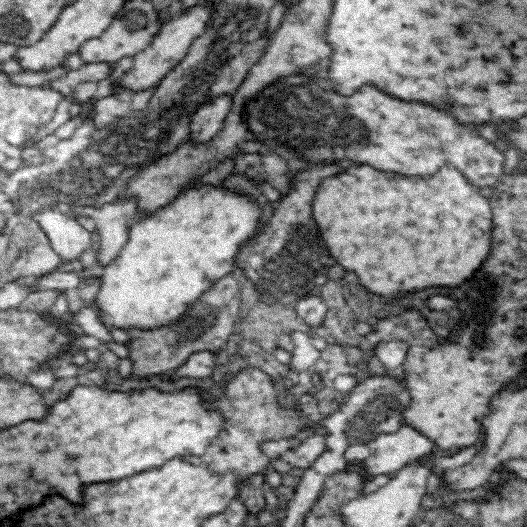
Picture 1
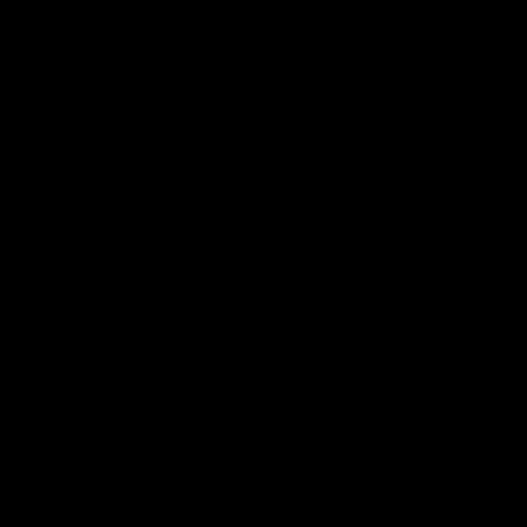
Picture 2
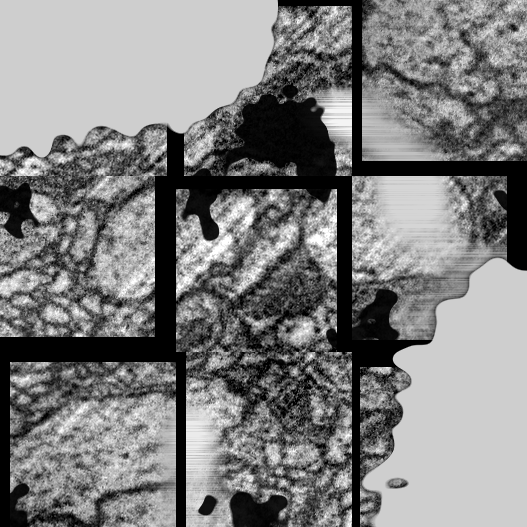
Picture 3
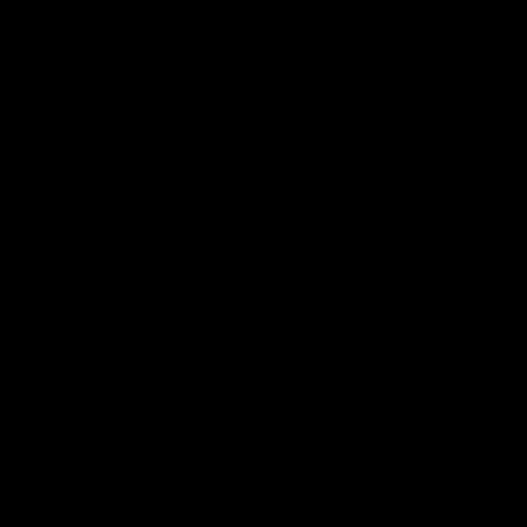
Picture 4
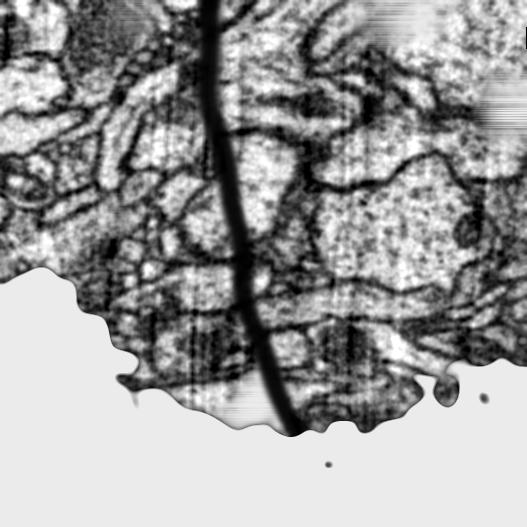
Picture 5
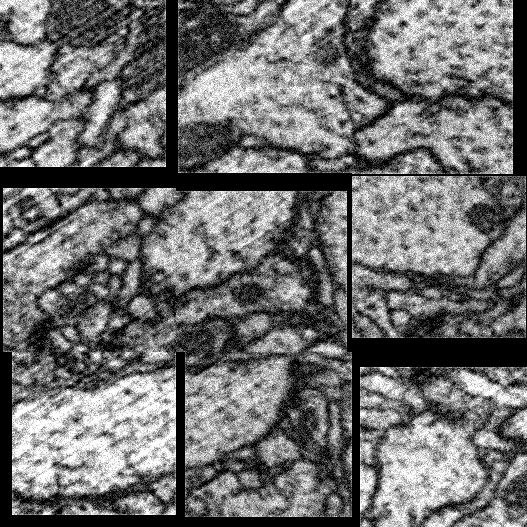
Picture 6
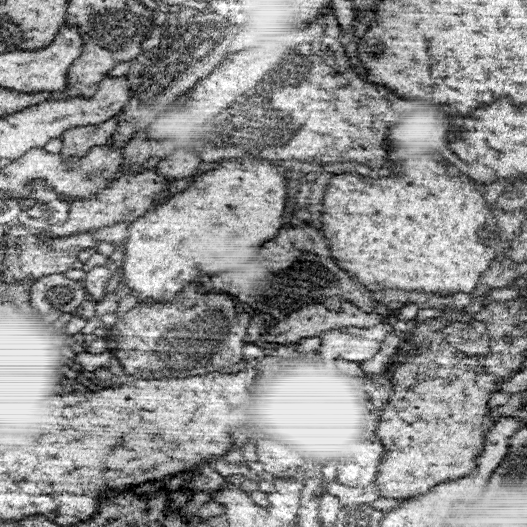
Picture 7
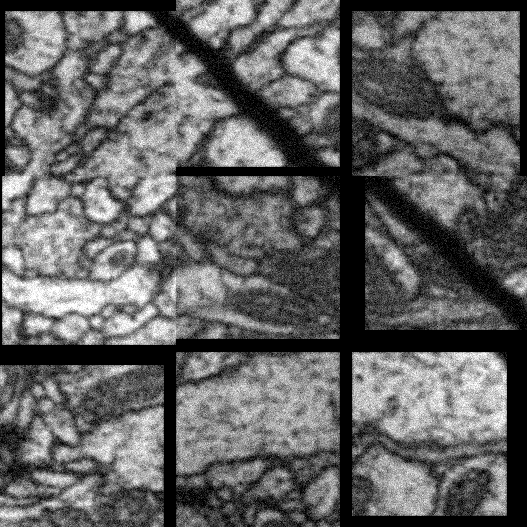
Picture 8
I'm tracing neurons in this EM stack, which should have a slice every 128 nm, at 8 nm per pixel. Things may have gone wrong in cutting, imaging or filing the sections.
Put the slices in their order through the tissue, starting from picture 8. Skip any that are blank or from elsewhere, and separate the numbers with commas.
8, 5, 6, 7, 3, 1

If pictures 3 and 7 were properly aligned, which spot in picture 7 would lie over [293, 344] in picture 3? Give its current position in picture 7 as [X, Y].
[308, 331]

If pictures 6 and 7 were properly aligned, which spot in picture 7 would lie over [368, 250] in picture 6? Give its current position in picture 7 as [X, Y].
[369, 264]

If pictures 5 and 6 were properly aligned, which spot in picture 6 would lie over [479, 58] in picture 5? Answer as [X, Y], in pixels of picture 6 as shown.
[475, 54]

